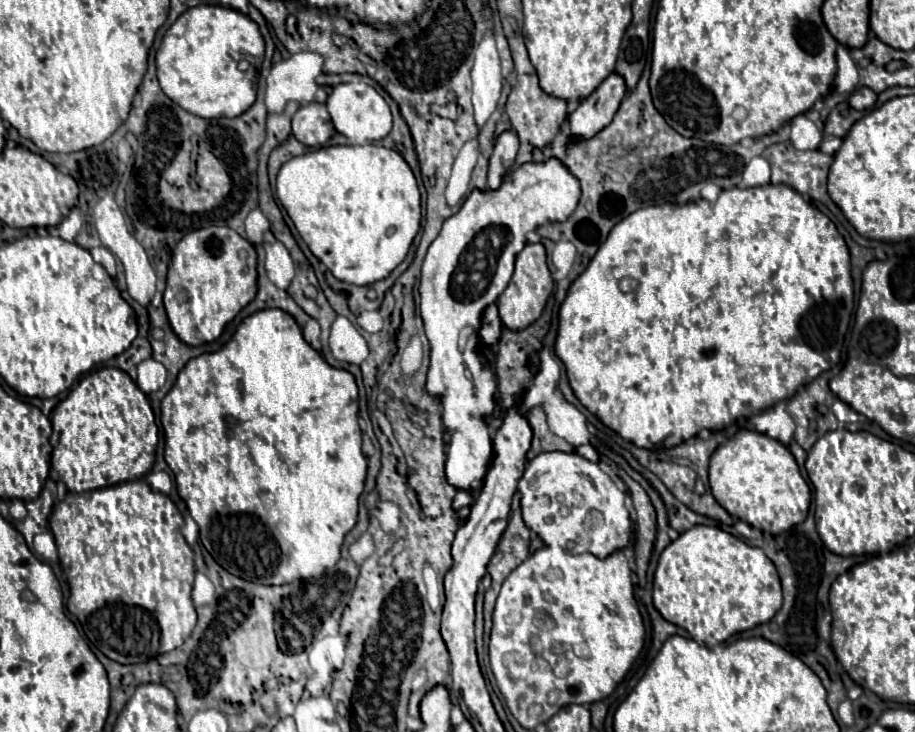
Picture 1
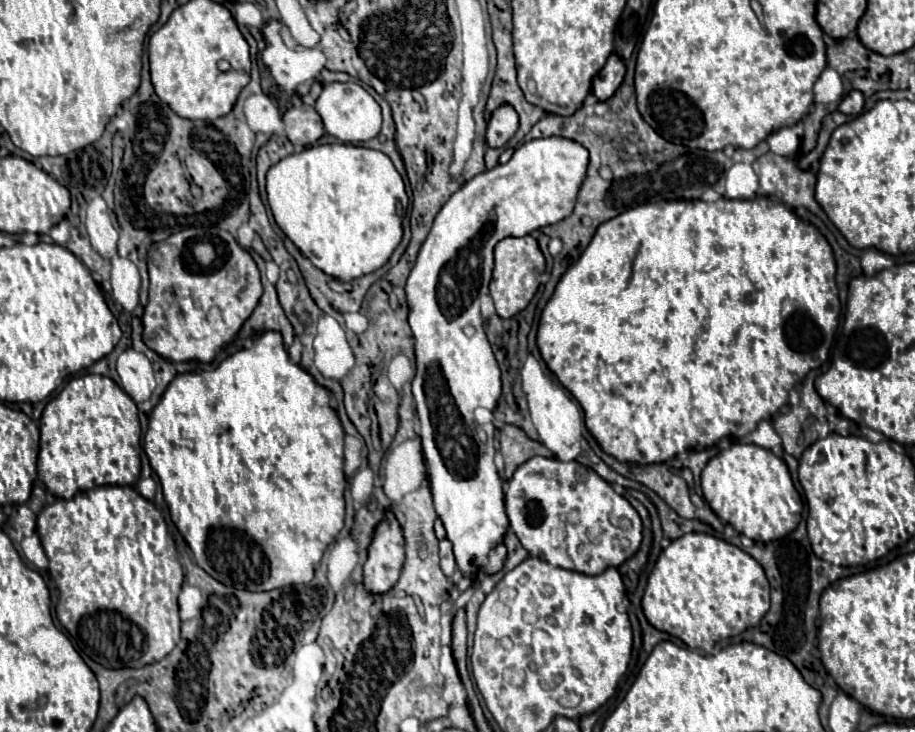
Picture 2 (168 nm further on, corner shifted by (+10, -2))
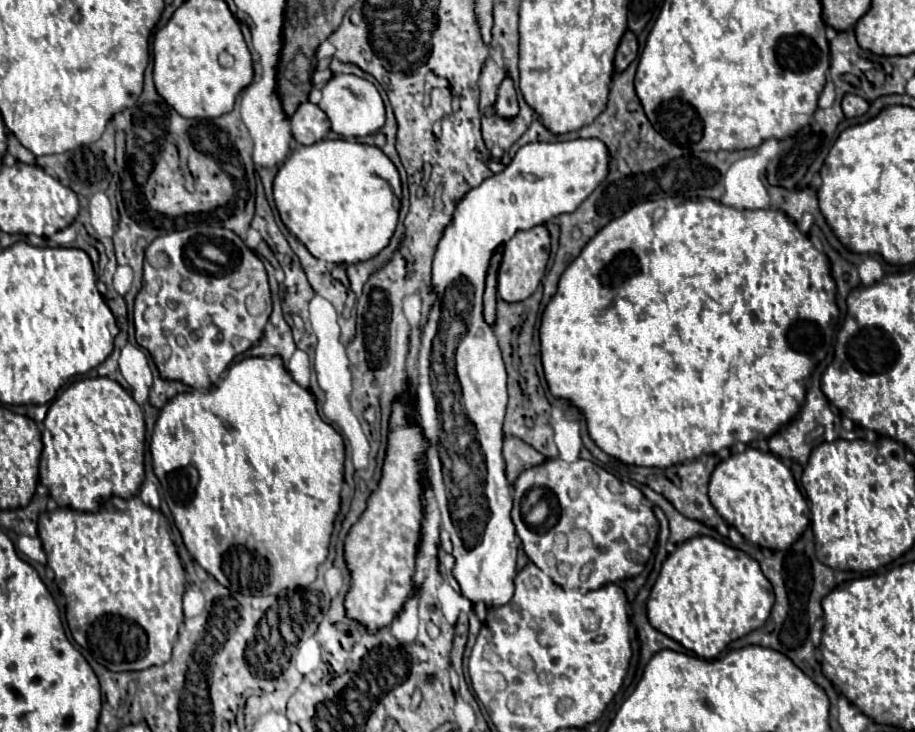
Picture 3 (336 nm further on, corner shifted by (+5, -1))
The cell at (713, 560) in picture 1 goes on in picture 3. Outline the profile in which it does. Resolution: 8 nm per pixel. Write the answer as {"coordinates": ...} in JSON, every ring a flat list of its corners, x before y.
{"coordinates":[[695,536,679,544,677,550,669,554,667,560,663,562,659,578,653,584,647,600,647,616,651,626,655,626,655,630,677,640,687,650,695,652,699,658,711,660,729,642,749,634,751,630,757,630,771,614,773,604,775,604,775,594,771,582,763,576,757,560,753,560,743,550,731,548,711,536]]}

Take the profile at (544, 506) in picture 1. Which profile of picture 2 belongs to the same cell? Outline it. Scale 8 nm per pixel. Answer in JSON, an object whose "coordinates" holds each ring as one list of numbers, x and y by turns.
{"coordinates":[[534,457,522,463,522,467,518,467,518,471,514,471,512,479,508,481,506,513,512,531,532,557,584,575,598,575,606,571,606,567,620,567,638,551,642,543,642,521,638,511,594,469,584,467,578,461,564,463,558,459]]}

